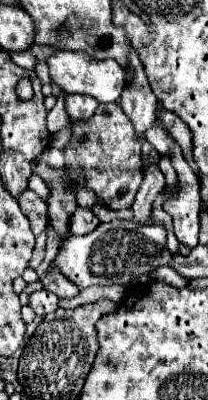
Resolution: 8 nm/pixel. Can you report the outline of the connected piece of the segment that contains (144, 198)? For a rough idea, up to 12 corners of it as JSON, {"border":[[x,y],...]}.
{"border":[[147,162],[133,202],[135,222],[147,224],[151,204],[167,180],[157,162]]}

